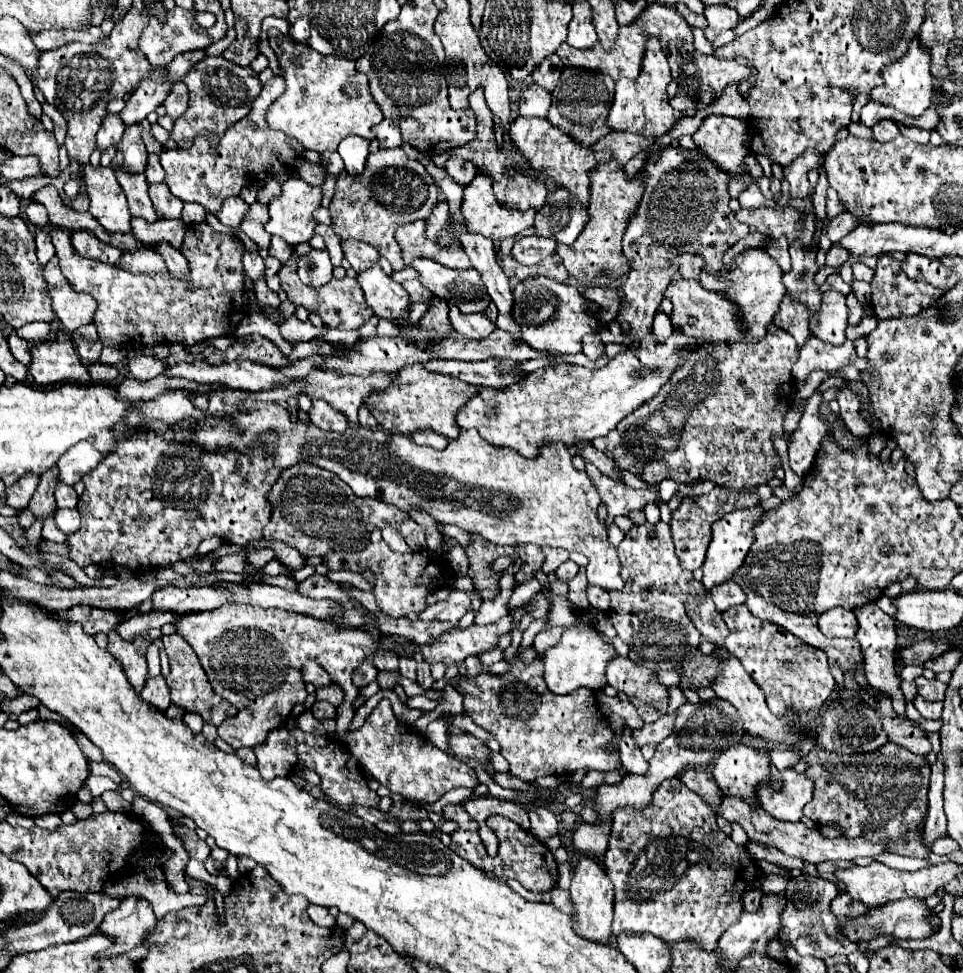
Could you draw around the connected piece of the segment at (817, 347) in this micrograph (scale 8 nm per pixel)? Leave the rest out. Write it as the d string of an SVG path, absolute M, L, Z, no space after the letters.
M810 336L806 344L800 348L800 358L794 364L792 374L798 382L804 382L814 370L824 370L824 372L840 370L856 358L858 358L856 348L854 342L850 340L846 340L842 346L832 346L816 336Z

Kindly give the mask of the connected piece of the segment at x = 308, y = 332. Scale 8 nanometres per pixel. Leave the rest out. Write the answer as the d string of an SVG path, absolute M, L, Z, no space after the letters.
M290 316L282 326L280 326L280 334L284 336L286 342L294 344L294 342L306 342L310 338L318 338L324 334L324 330L318 330L316 326L312 326L308 320L300 322L296 316Z

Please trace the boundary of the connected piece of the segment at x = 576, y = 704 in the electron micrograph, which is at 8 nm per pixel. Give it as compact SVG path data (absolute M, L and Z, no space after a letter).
M538 656L534 664L526 666L518 658L512 660L510 672L496 676L482 672L476 678L468 678L458 682L454 688L464 696L464 710L470 714L470 718L494 734L498 744L502 746L502 756L510 762L510 772L518 776L524 782L534 782L538 776L568 776L576 770L588 768L598 772L610 772L620 766L620 750L610 750L608 744L616 740L610 724L606 718L602 718L598 710L598 702L594 700L594 694L588 688L574 690L566 696L556 696L546 688L546 682L542 678L544 666L542 658Z

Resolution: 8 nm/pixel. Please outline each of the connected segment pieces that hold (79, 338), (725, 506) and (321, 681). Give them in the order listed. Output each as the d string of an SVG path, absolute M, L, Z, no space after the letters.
M88 324L88 326L82 326L80 330L74 330L72 332L72 342L74 342L80 358L84 358L86 362L98 362L102 342L100 342L100 338L96 334L94 324Z
M716 486L710 494L702 494L702 496L692 496L692 498L684 498L680 508L676 512L672 512L672 538L674 538L674 546L676 546L676 556L682 564L684 570L694 572L696 568L700 568L704 564L706 558L706 548L711 540L712 524L716 520L720 520L726 512L732 512L736 508L750 508L758 504L758 496L756 494L746 494L746 496L736 496L732 490Z
M310 658L310 660L302 666L302 680L314 684L316 688L324 688L324 686L330 686L330 684L332 684L330 674L328 674L314 658Z

